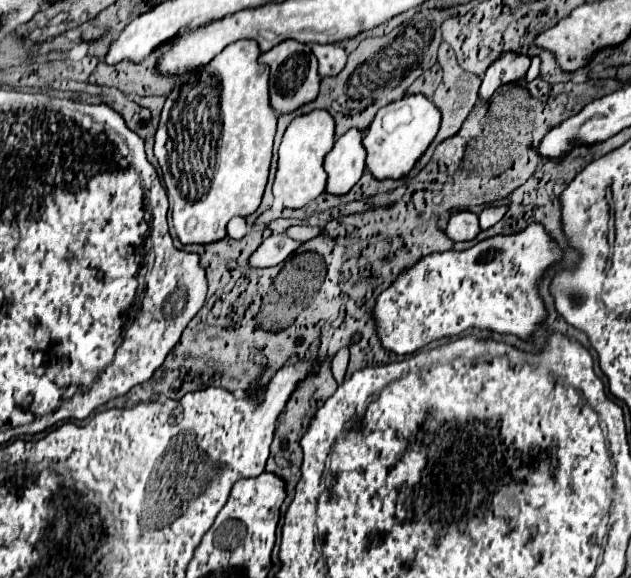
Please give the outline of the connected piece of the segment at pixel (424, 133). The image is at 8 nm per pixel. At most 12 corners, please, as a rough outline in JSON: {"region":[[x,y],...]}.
{"region":[[422,94],[384,106],[364,134],[376,180],[408,176],[440,128]]}

